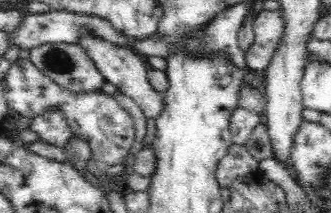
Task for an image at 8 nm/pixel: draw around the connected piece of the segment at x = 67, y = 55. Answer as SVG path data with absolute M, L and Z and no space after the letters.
M45 43L33 47L29 60L43 75L69 91L97 91L105 82L103 74L77 43Z

